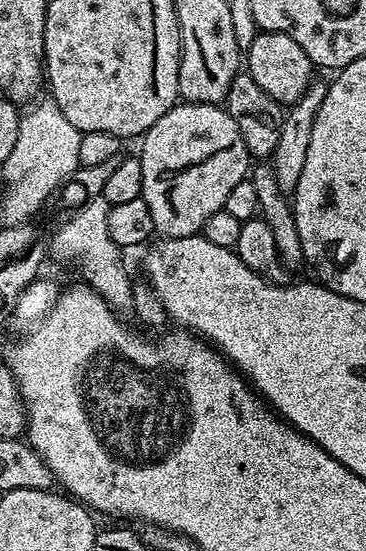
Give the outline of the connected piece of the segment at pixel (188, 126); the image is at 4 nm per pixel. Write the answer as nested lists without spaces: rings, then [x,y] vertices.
[[[177,103],[143,133],[140,143],[140,195],[146,207],[150,207],[150,217],[161,238],[197,236],[206,219],[224,208],[230,191],[250,173],[242,131],[238,131],[238,123],[220,105]]]

